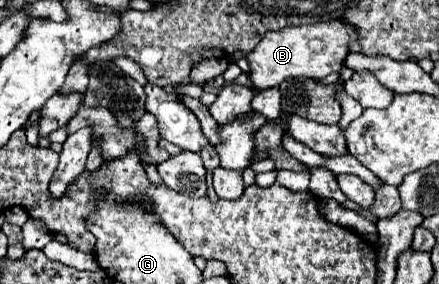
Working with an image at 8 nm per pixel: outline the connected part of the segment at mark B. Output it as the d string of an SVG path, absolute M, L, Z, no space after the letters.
M346 19L284 27L280 31L266 33L258 43L258 47L248 55L250 79L254 83L254 91L278 87L286 77L322 79L330 73L338 73L344 67L352 41L358 41L358 29L350 27Z

